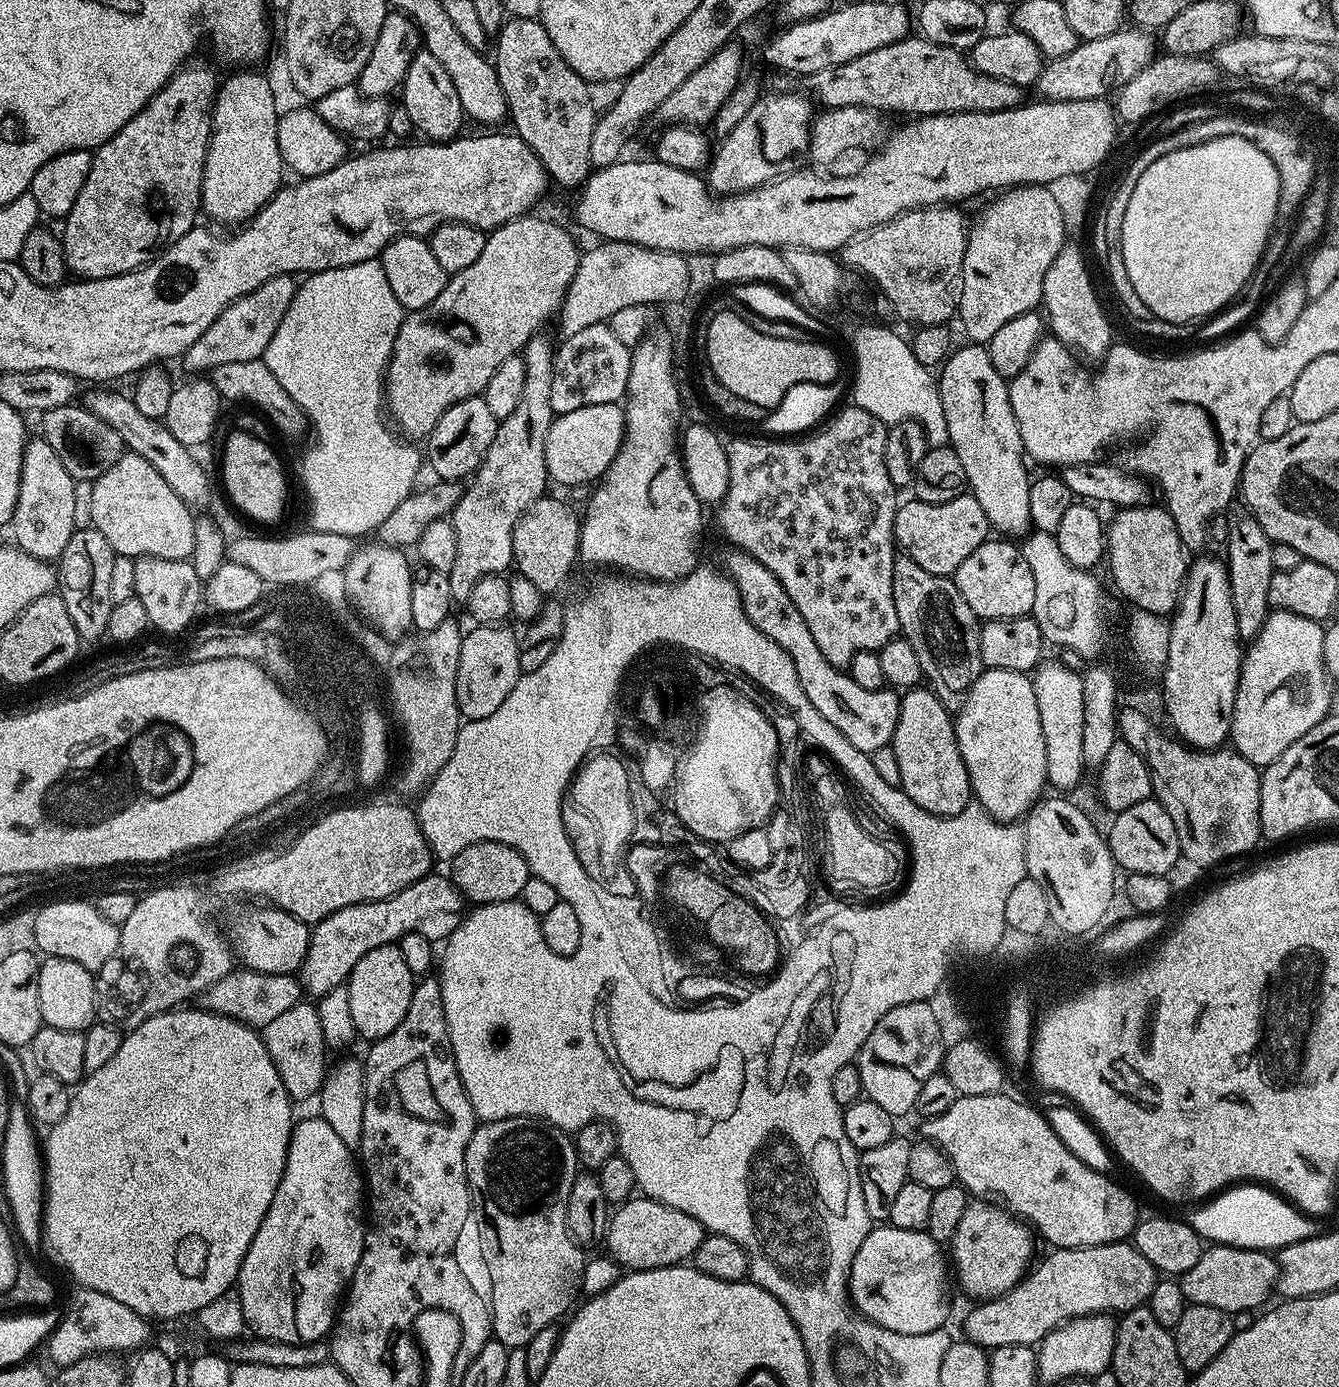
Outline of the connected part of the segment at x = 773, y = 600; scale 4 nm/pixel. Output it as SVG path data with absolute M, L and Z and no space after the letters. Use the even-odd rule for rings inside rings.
M728 550L722 568L734 582L750 622L754 622L754 626L758 626L766 638L774 638L774 642L778 642L778 646L790 654L794 670L798 670L798 682L802 682L802 690L806 690L806 698L810 698L814 710L838 726L838 730L842 730L842 734L846 734L848 741L853 746L858 746L858 750L871 754L879 748L889 747L898 726L901 693L888 686L866 690L858 686L858 682L854 682L847 671L826 662L826 658L822 658L822 650L818 650L817 643L810 635L802 614L798 614L798 606L790 602L790 594L782 590L782 582L778 582L778 578L774 578L774 574L770 574L762 562L745 552Z

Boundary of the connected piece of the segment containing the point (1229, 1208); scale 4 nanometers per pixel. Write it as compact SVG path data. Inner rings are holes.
M1256 1182L1229 1187L1193 1208L1196 1209L1186 1216L1187 1222L1201 1238L1212 1244L1279 1250L1287 1244L1293 1244L1295 1240L1305 1240L1318 1232L1317 1221L1313 1217L1301 1212L1295 1204L1277 1194L1271 1187L1261 1186Z

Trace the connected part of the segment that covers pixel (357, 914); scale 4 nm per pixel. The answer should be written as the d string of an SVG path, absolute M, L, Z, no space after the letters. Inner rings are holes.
M436 875L424 876L393 896L346 906L319 920L311 929L306 958L298 973L301 989L312 996L324 996L334 991L339 984L341 987L347 981L354 966L358 966L370 950L396 944L411 932L422 934L422 938L433 942L447 941L466 915L466 901L447 875Z

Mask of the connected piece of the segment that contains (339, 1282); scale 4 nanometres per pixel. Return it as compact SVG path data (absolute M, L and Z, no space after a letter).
M313 1114L313 1116L306 1117L305 1120L297 1119L292 1125L292 1137L286 1154L286 1166L282 1170L278 1190L274 1190L274 1202L270 1202L270 1210L266 1210L266 1218L262 1218L262 1226L258 1226L258 1234L254 1234L254 1242L250 1242L250 1250L240 1267L240 1275L236 1277L234 1288L242 1302L245 1325L251 1331L253 1328L256 1331L253 1333L262 1340L288 1342L290 1344L312 1344L316 1340L325 1339L331 1333L332 1326L336 1322L338 1309L347 1293L348 1285L354 1278L354 1270L362 1258L365 1231L366 1224L362 1219L362 1176L358 1171L358 1160L353 1149L348 1148L346 1142L342 1142L342 1138L338 1138L338 1134L334 1134L330 1122L326 1122L323 1116Z

